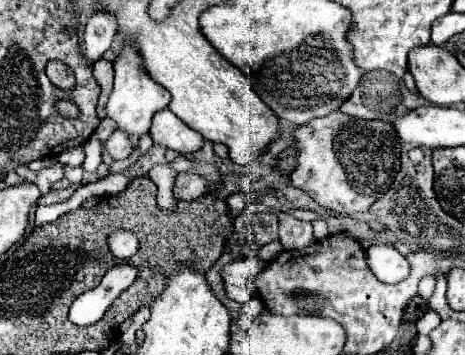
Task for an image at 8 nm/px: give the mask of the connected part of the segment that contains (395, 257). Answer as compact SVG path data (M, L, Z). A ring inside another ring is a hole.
M376 244L366 250L366 264L370 266L372 274L386 284L396 284L408 276L408 262L406 258L392 246Z

